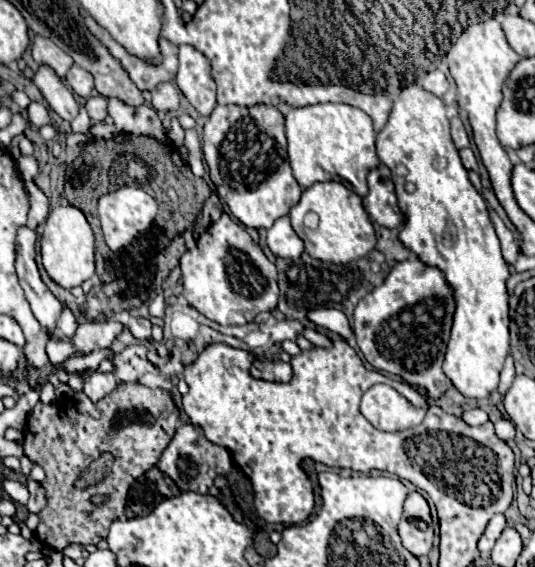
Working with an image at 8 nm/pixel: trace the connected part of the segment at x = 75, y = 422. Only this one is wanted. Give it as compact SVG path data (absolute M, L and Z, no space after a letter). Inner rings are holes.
M120 384L116 390L96 402L100 412L98 418L80 414L74 402L54 402L38 406L28 416L24 430L24 454L38 466L44 468L48 506L38 514L40 524L36 536L42 544L64 550L68 544L98 544L108 536L108 526L114 518L124 518L124 504L132 482L146 470L156 466L160 454L170 444L176 426L180 422L180 410L168 390L148 388L142 384ZM102 452L114 456L110 474L98 484L86 490L74 488L80 472L96 460ZM92 496L106 496L104 504L94 506Z

